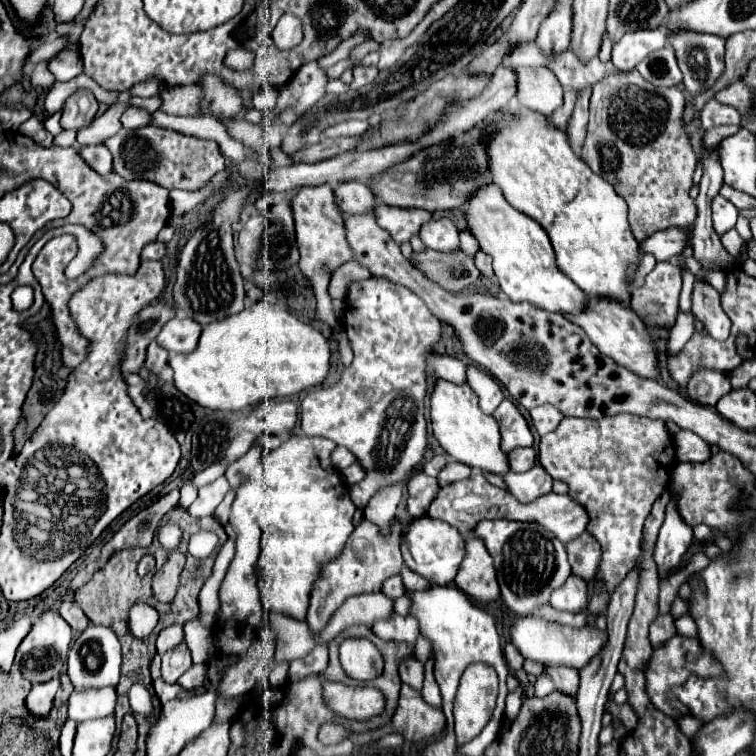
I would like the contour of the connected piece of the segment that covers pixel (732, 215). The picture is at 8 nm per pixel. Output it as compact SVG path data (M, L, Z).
M721 195L713 199L713 229L721 237L725 231L733 229L737 221L737 207L725 201Z

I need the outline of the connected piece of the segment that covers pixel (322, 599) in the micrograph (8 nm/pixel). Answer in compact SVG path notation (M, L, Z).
M363 519L355 527L355 531L349 535L349 541L341 553L341 559L325 565L321 581L317 581L317 585L313 587L309 617L307 617L307 625L309 625L311 633L321 633L321 629L329 623L335 609L339 609L347 597L379 591L387 577L399 575L401 565L403 565L403 557L401 557L401 549L399 549L401 535L403 535L403 525L399 521L391 523L389 535L383 535L379 525L375 525L367 519Z

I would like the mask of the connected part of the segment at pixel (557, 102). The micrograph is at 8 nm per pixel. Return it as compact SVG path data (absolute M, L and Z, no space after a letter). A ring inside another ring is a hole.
M525 67L517 69L517 73L517 101L521 107L549 115L563 105L563 87L553 71L547 67Z

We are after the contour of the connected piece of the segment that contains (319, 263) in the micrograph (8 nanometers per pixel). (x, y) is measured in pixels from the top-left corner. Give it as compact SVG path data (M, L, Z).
M319 185L319 187L301 187L299 193L291 199L293 201L293 215L295 215L295 231L297 231L297 245L299 245L299 269L309 279L313 293L317 297L317 317L327 323L331 329L335 327L335 313L333 313L333 301L327 293L331 271L335 271L345 261L353 259L353 249L347 243L345 235L345 221L343 213L335 203L335 193L331 185Z

